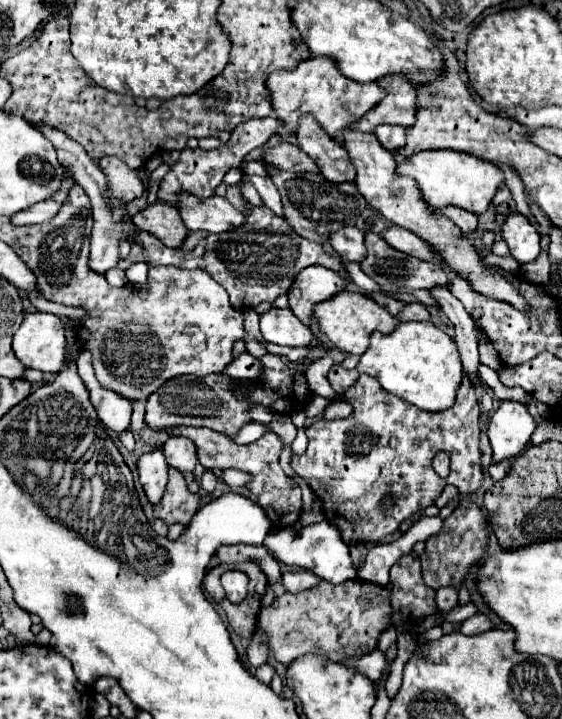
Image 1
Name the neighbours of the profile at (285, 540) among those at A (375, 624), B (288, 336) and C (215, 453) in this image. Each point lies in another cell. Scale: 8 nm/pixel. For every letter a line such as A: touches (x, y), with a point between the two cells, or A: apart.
A: touches (338, 583)
B: apart
C: touches (285, 527)

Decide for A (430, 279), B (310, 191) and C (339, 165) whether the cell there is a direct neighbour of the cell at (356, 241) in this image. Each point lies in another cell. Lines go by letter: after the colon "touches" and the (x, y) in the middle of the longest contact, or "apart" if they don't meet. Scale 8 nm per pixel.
A: touches (365, 247)
B: touches (340, 229)
C: apart

